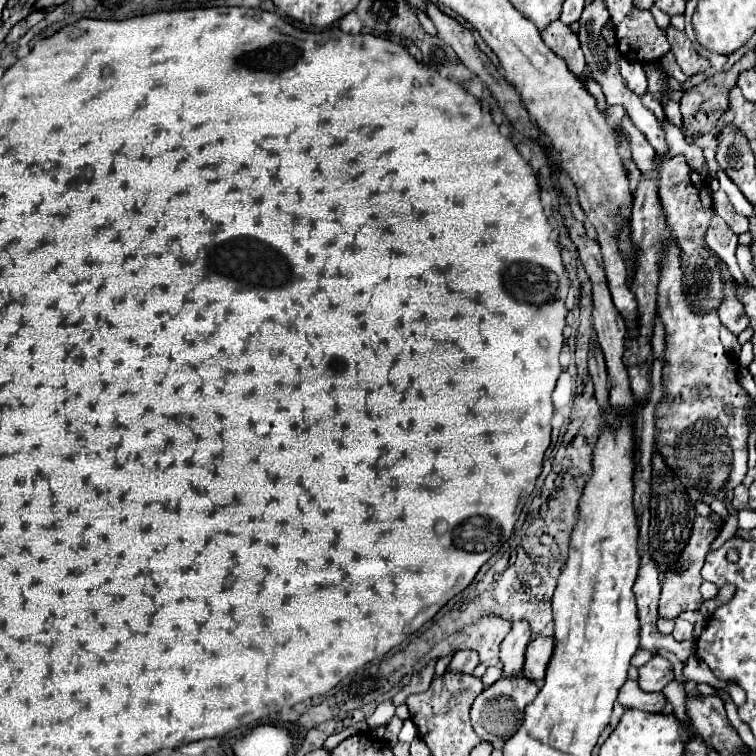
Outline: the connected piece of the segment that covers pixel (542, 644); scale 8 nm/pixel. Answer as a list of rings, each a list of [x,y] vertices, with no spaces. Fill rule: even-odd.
[[[552,636],[548,638],[536,638],[528,644],[526,648],[526,662],[524,662],[524,676],[542,684],[544,682],[544,676],[546,676],[546,666],[548,666],[548,660],[552,658],[552,652],[554,652],[554,646],[556,646],[556,640]]]

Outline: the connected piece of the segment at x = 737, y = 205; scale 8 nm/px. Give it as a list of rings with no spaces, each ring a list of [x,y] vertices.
[[[718,172],[720,189],[726,192],[734,209],[741,215],[750,218],[755,216],[753,206],[746,200],[738,187],[726,176],[725,173]]]

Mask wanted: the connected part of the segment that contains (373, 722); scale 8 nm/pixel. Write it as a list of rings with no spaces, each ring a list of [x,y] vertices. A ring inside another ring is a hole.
[[[382,702],[382,704],[378,704],[378,708],[374,710],[374,714],[366,718],[368,730],[374,730],[374,728],[378,728],[378,726],[386,726],[392,716],[394,716],[394,706],[392,706],[392,702]]]

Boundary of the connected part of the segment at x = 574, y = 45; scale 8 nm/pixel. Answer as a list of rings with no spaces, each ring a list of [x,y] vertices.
[[[560,20],[548,24],[548,28],[544,28],[544,32],[542,32],[542,38],[544,38],[544,42],[546,42],[558,56],[562,56],[562,58],[566,60],[568,68],[570,68],[578,78],[582,78],[582,74],[586,74],[586,72],[584,72],[584,68],[586,68],[586,64],[584,64],[584,54],[582,54],[582,50],[580,50],[578,38],[576,38],[576,34],[574,34],[566,24],[562,24]]]

